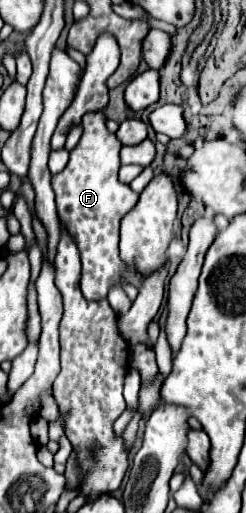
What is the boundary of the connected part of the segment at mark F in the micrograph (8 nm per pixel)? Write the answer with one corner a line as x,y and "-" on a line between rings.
89,112
83,116
83,136
71,152
67,168
51,180
63,226
77,242
81,254
81,292
87,300
103,300
111,286
123,286
123,282
133,286
143,282
143,274
119,258
119,222
135,206
135,198
139,198
117,178
121,166
119,150
121,142
105,128
105,116

